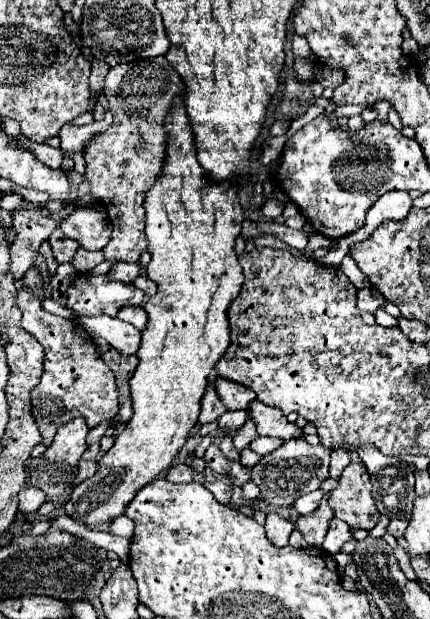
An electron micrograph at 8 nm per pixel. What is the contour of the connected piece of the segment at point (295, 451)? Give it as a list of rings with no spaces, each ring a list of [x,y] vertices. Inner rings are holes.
[[[291,438],[267,456],[261,456],[257,466],[251,470],[251,480],[259,486],[263,500],[275,502],[277,506],[293,504],[301,494],[313,492],[319,484],[329,478],[329,454],[325,446],[311,446],[303,438]]]

